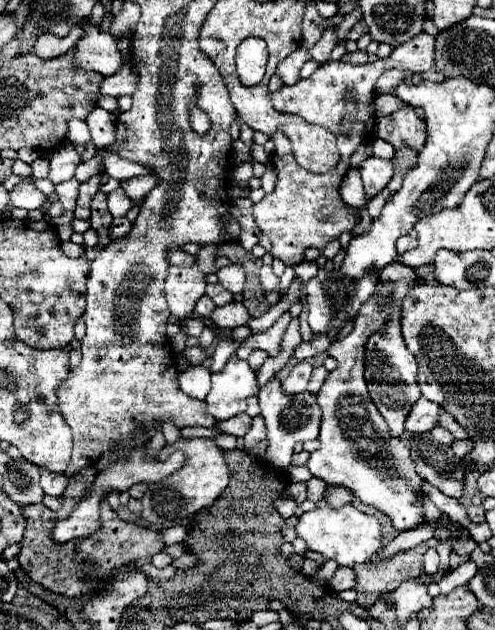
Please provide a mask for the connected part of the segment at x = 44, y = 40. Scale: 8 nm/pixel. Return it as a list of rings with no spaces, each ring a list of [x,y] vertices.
[[[77,25],[77,27],[69,33],[69,37],[63,37],[63,39],[53,37],[51,33],[39,35],[37,41],[35,41],[33,53],[35,53],[39,59],[55,59],[55,57],[67,53],[67,51],[77,43],[77,37],[81,37],[79,33],[81,33],[81,25]]]

